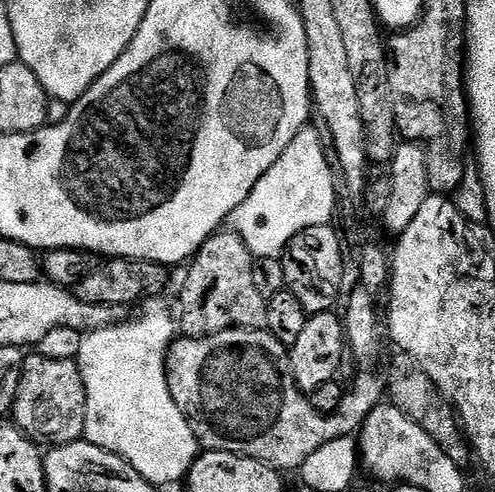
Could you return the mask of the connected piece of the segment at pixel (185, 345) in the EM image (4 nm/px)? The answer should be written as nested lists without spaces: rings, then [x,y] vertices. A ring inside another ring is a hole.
[[[233,328],[210,336],[174,339],[165,355],[165,377],[175,406],[183,418],[187,418],[202,449],[262,460],[285,474],[300,470],[319,446],[327,446],[327,442],[335,442],[335,438],[360,433],[367,414],[380,406],[387,396],[386,381],[373,372],[365,372],[354,378],[336,412],[318,412],[310,397],[303,394],[291,378],[286,345],[280,344],[267,330]]]

